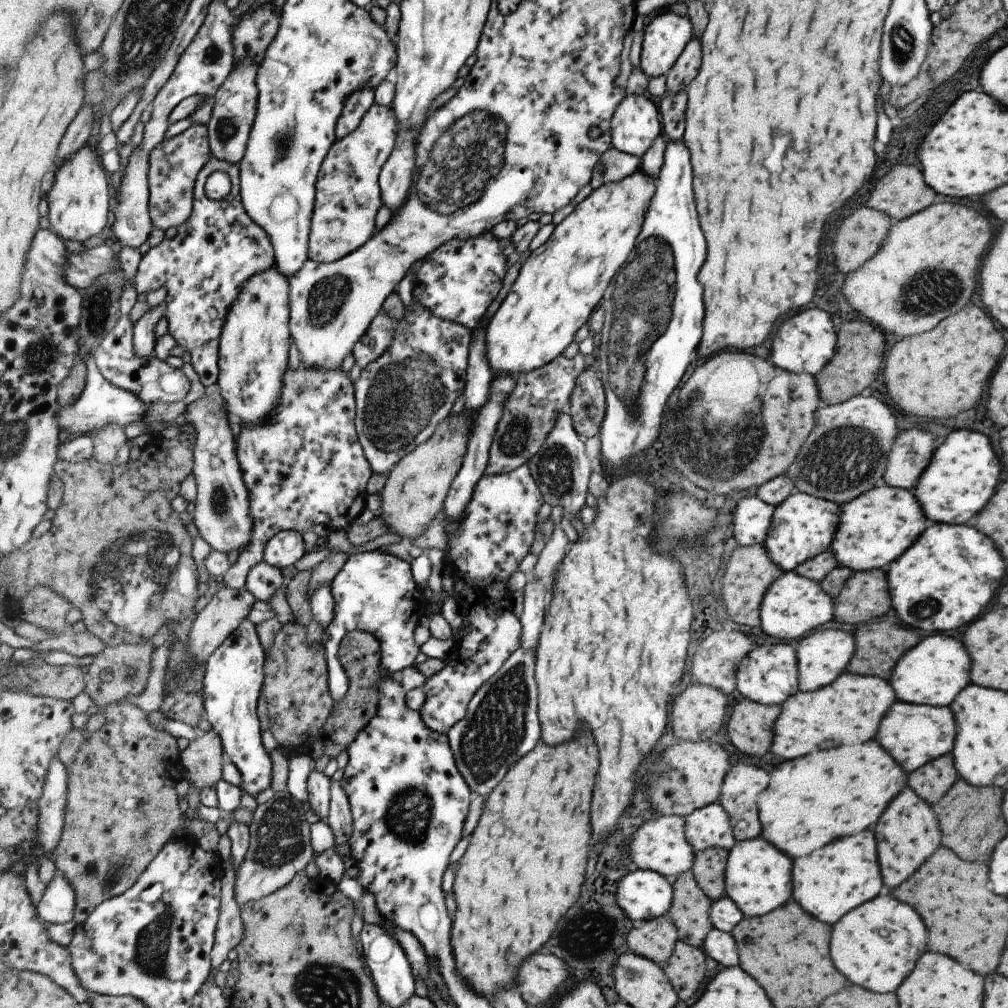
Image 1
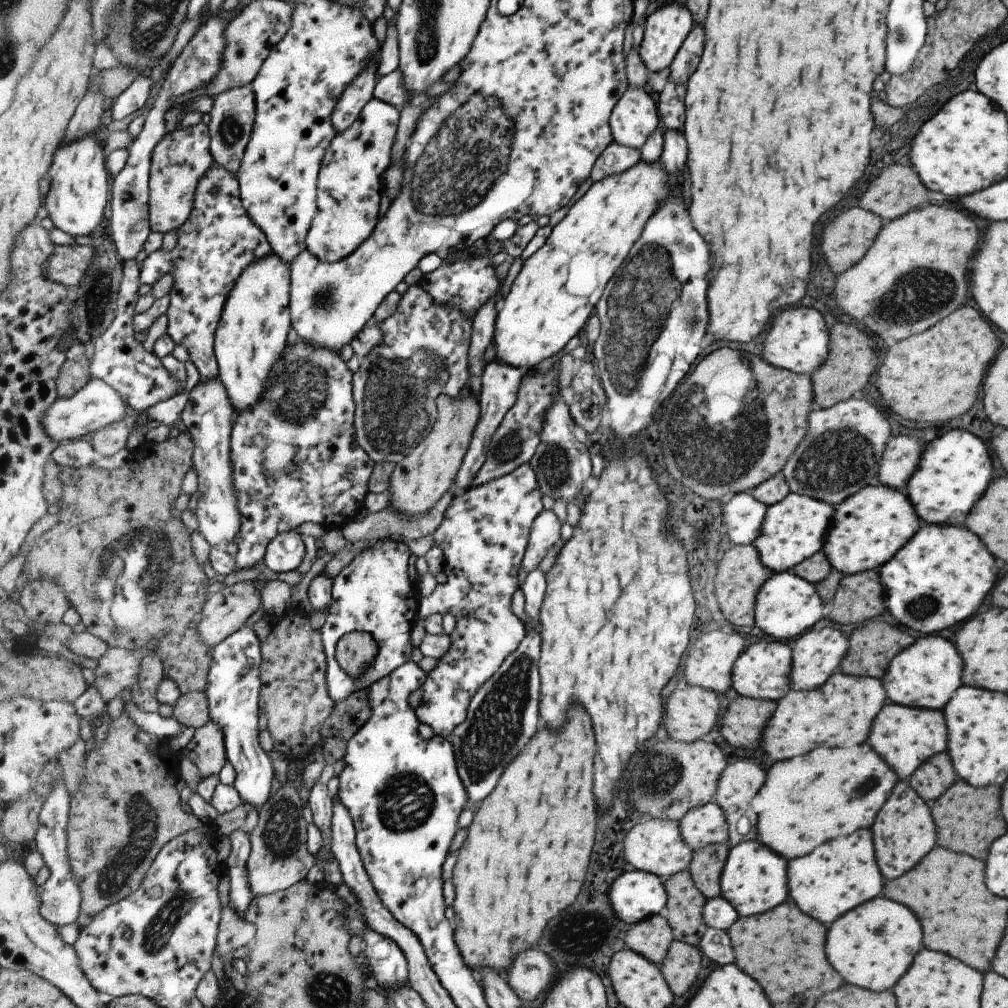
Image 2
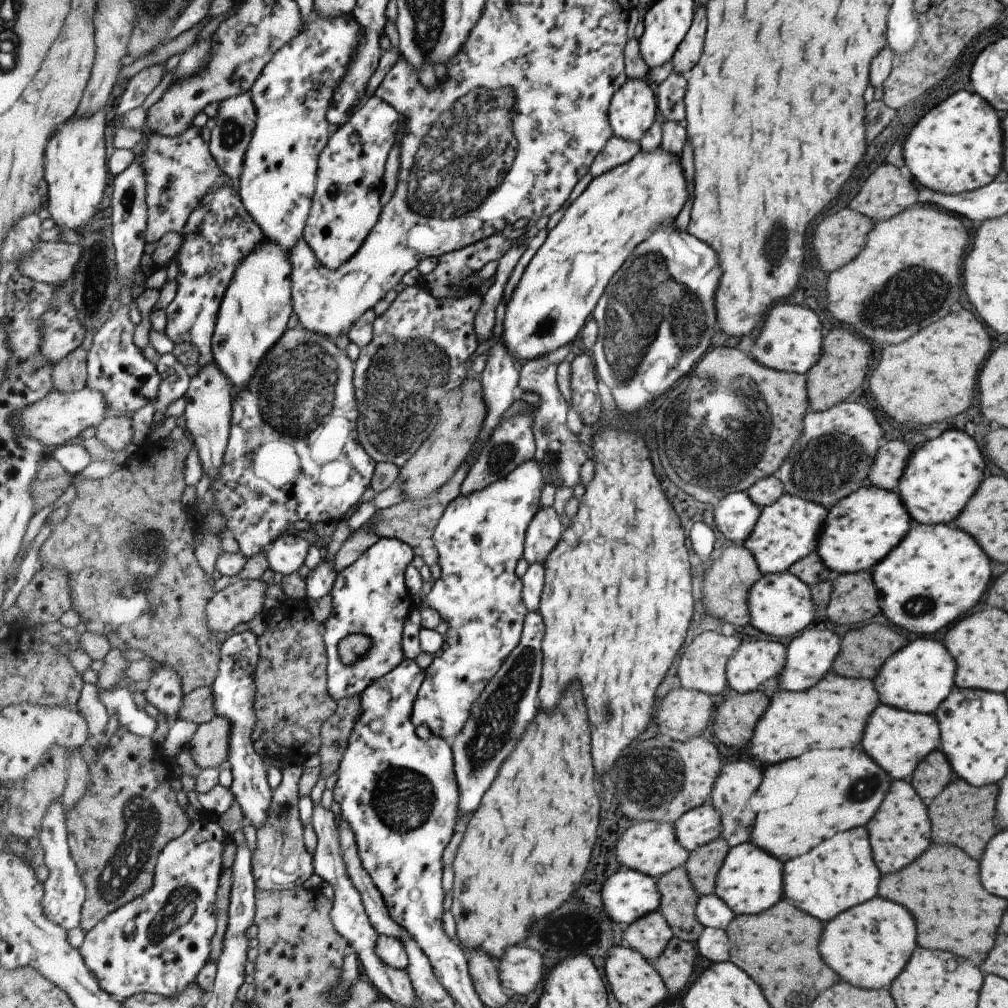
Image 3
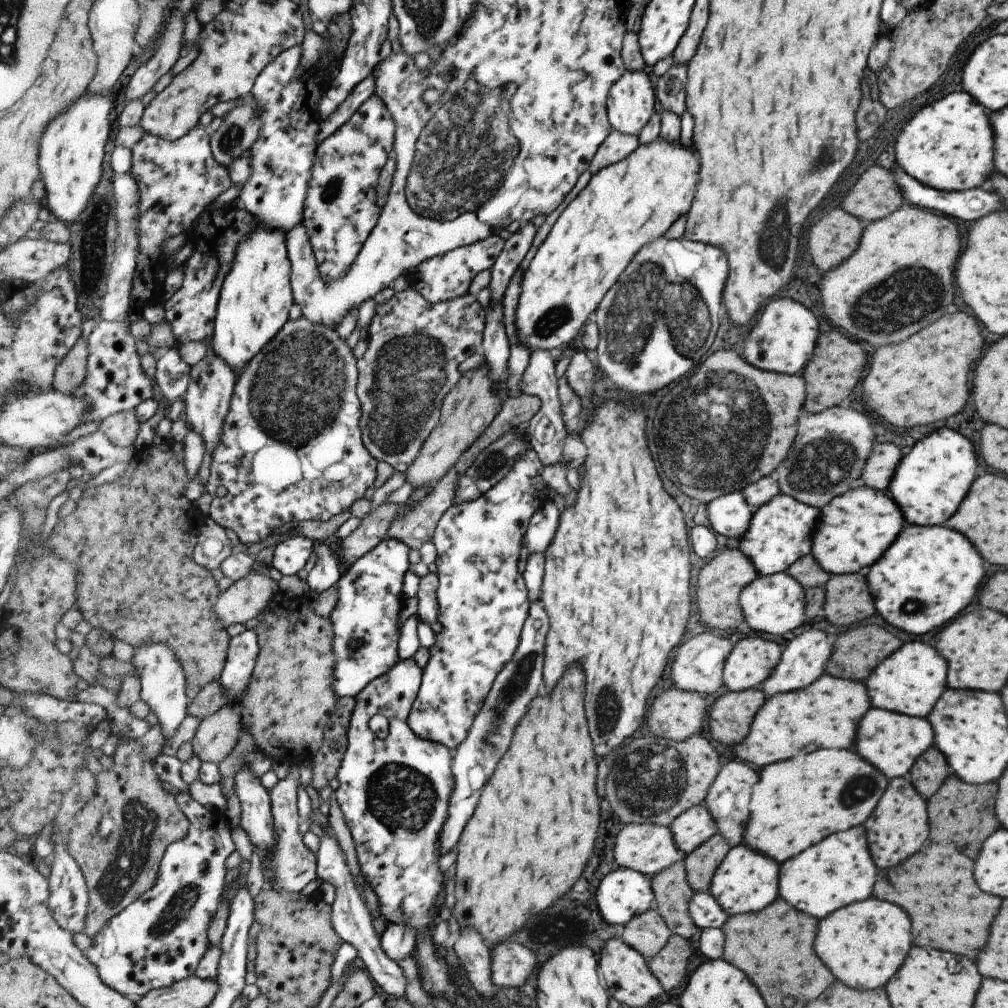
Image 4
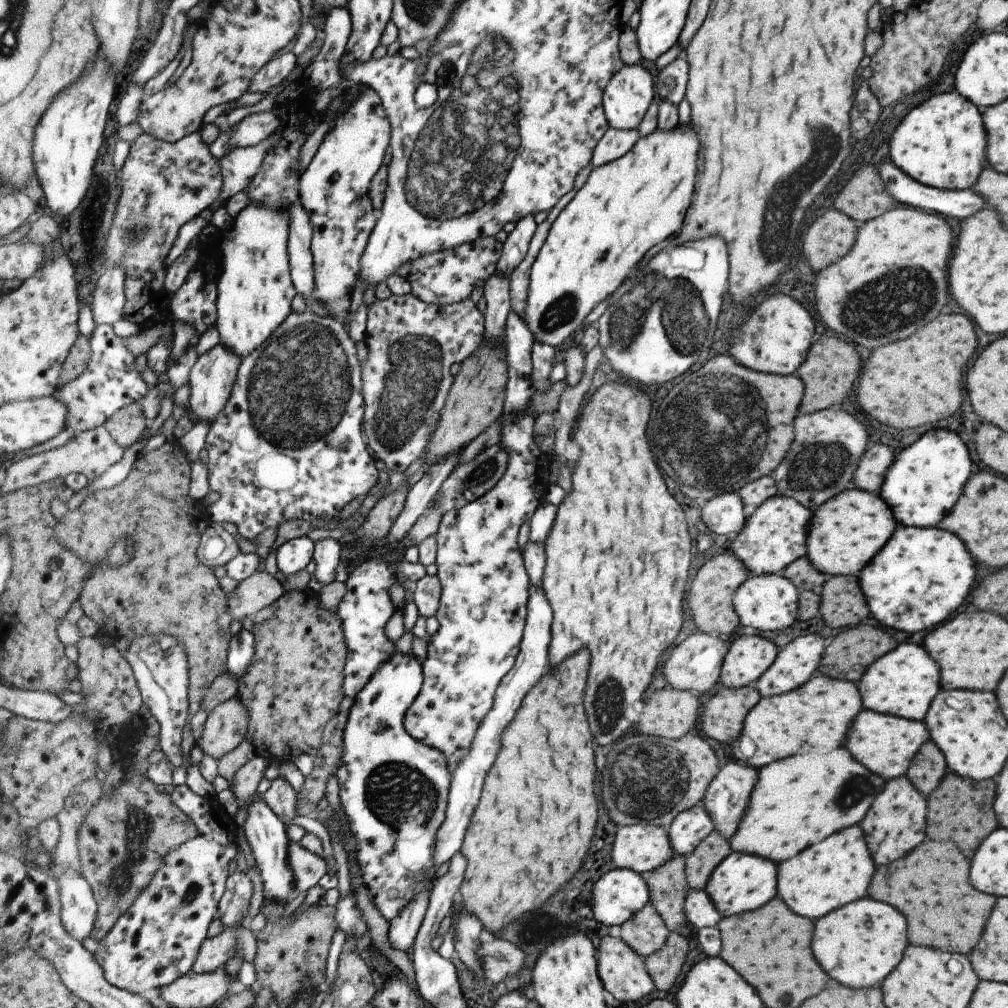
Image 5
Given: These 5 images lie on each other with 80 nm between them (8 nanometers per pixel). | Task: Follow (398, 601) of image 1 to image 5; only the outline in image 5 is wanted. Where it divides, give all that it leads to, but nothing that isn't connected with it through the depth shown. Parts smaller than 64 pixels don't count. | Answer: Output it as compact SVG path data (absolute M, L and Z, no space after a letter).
M390 548L389 553L379 559L369 556L363 562L354 565L355 570L345 582L348 591L337 608L337 612L343 621L342 625L348 644L349 657L346 662L344 689L349 697L355 698L367 686L371 677L397 653L396 643L391 642L385 634L385 626L397 610L391 602L389 588L395 583L400 584L391 570L391 565L403 560L403 551L403 548L401 550Z

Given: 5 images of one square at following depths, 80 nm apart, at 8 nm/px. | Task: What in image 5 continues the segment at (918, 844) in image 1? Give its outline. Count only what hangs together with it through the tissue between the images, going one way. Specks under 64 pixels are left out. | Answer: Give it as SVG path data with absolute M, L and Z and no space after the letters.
M905 775L884 781L883 788L869 805L863 820L859 822L859 828L863 830L867 850L874 864L883 866L887 862L893 862L905 856L909 850L913 850L926 838L926 808L925 796L909 782Z

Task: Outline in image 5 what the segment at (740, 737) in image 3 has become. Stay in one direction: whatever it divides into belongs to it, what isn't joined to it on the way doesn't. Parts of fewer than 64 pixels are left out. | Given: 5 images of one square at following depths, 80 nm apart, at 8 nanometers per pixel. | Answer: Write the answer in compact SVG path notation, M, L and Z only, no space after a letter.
M752 684L733 689L719 685L713 693L706 696L699 731L719 742L731 744L741 732L744 716L760 698L758 690Z

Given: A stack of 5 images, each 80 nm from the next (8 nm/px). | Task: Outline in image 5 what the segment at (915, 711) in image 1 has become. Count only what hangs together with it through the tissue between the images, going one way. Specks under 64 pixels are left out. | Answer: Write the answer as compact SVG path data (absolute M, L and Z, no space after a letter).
M863 709L851 721L851 728L847 730L845 738L845 748L853 758L857 758L859 764L886 781L906 773L910 760L927 739L928 732L922 721Z

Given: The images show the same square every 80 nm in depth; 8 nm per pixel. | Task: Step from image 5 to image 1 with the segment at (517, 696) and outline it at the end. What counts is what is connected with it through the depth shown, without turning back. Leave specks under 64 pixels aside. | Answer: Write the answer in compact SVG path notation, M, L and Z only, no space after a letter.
M520 647L470 702L467 716L448 732L459 770L474 796L489 796L503 782L509 769L527 756L542 738L538 713L540 690L536 677L537 649Z

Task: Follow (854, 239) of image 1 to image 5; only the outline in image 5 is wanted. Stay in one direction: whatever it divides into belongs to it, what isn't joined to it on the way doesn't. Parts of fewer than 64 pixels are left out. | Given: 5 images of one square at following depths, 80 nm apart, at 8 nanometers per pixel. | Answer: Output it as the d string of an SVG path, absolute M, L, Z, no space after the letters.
M833 208L815 218L801 244L809 268L816 273L845 256L851 248L856 228L857 222Z

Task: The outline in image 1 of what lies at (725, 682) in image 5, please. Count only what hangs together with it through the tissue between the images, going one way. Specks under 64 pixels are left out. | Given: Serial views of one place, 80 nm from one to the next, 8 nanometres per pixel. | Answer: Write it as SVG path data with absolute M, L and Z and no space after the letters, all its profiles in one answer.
M789 644L755 645L737 665L735 672L739 697L762 705L781 705L797 688L796 656Z

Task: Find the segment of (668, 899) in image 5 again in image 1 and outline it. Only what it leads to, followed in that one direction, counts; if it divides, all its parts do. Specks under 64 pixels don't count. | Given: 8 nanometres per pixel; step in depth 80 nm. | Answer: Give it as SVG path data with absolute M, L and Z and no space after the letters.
M692 870L681 874L672 883L674 904L667 916L676 924L683 942L704 948L707 935L715 927L710 919L715 900L699 886Z

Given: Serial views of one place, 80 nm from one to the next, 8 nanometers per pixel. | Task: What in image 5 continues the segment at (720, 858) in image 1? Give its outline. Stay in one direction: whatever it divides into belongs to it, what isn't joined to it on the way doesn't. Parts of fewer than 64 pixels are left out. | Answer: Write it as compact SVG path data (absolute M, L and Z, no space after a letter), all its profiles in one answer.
M718 830L703 840L686 860L686 873L691 890L705 889L710 878L730 851L729 840Z

